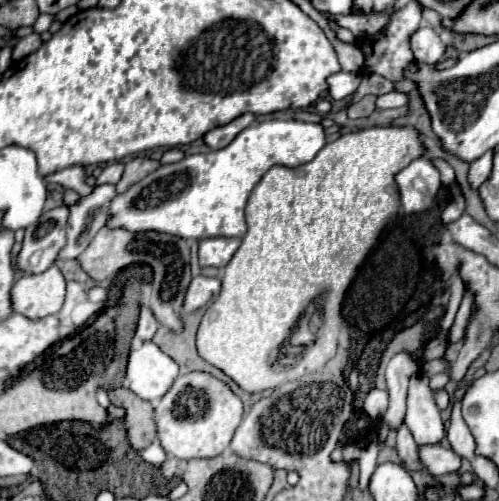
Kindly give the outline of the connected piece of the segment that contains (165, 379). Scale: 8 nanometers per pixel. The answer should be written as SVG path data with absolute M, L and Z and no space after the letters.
M138 342L130 350L126 388L144 400L160 400L178 378L178 364L156 344Z

